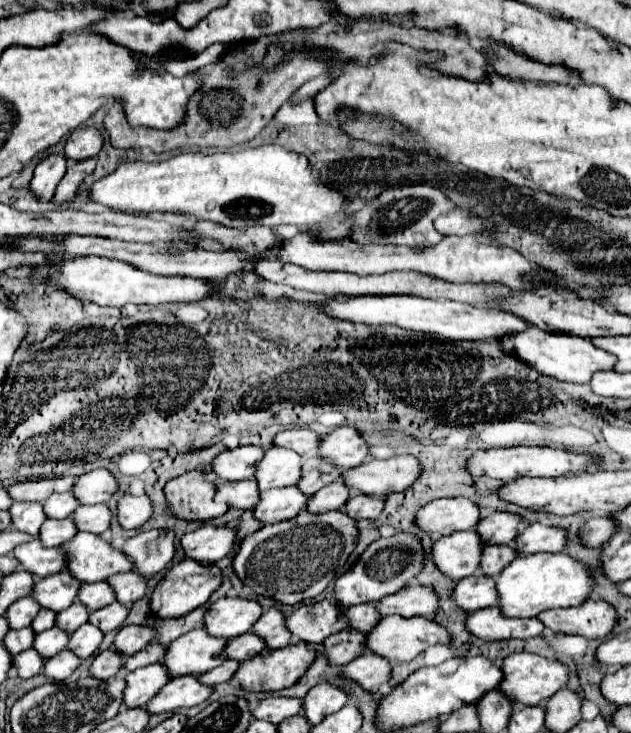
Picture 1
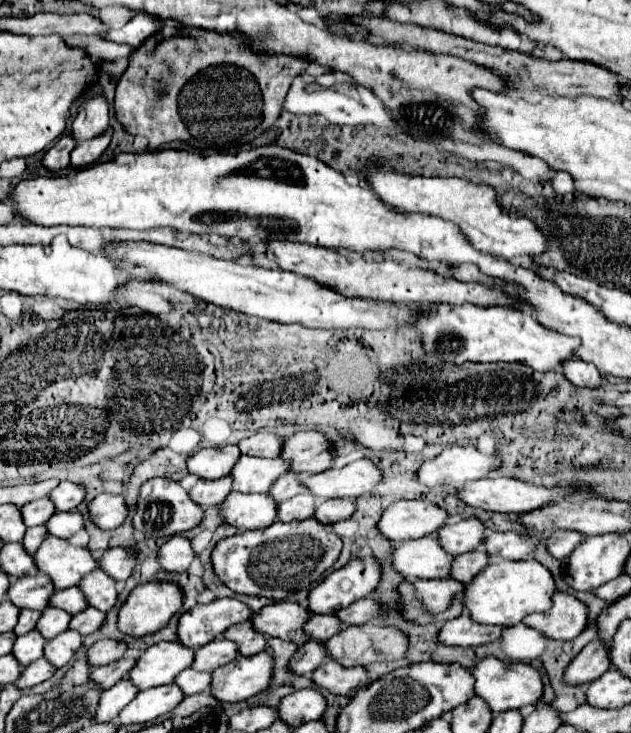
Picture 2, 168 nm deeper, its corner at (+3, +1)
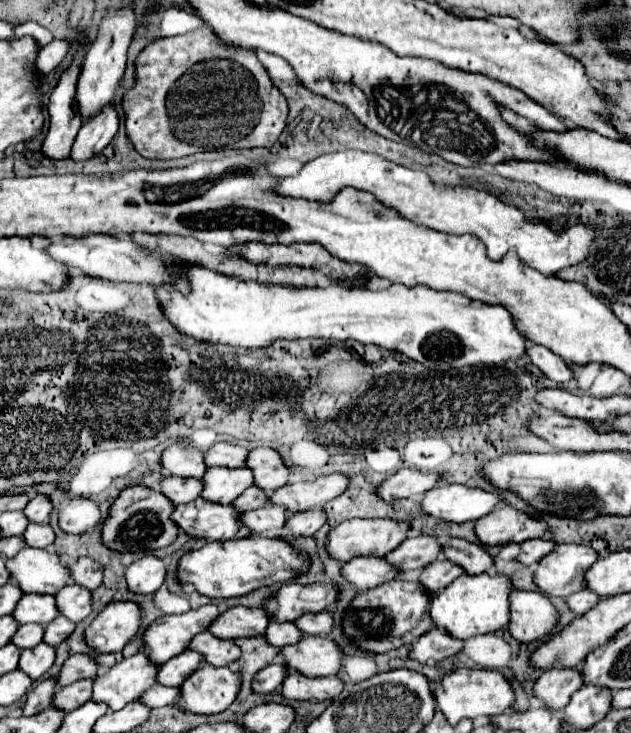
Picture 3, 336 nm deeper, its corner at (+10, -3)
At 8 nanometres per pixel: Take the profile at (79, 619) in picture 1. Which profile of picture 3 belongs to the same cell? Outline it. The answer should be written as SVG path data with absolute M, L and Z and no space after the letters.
M26 623L18 629L18 633L14 635L12 643L18 645L20 649L30 649L30 647L36 647L44 637L44 627L38 625L38 623Z

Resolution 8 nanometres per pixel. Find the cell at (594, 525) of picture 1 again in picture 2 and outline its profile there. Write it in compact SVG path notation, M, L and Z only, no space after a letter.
M553 531L547 537L547 551L551 557L565 561L569 557L569 553L583 541L583 535L579 535L577 531Z

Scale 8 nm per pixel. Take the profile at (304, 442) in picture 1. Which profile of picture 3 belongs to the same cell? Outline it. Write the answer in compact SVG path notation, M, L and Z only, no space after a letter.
M220 441L204 453L204 459L206 463L210 463L210 467L244 467L248 453L250 449L238 443Z

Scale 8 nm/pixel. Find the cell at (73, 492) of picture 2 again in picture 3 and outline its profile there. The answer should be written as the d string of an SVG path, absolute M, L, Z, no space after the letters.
M36 495L34 499L30 499L30 503L26 505L26 515L28 519L36 521L36 523L48 523L50 513L52 513L52 499L48 495Z

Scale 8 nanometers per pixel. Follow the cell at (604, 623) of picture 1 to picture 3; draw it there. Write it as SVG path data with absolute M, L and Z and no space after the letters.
M514 589L510 595L510 633L522 643L540 641L554 633L560 615L542 593Z

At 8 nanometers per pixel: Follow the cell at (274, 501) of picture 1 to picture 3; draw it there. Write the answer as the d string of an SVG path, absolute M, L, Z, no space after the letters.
M196 499L194 503L178 505L174 511L174 521L180 525L180 529L196 539L224 541L236 537L240 531L240 515L242 513L234 505L226 507L206 499Z

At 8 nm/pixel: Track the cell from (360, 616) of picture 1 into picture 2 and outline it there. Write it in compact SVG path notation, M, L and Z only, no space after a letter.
M311 615L305 623L305 635L309 635L309 639L329 639L345 627L347 625L333 615Z

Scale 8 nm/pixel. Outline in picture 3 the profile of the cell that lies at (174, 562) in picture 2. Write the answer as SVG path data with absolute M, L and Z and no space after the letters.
M146 555L126 571L126 581L134 593L152 593L162 587L166 579L166 565L154 555Z

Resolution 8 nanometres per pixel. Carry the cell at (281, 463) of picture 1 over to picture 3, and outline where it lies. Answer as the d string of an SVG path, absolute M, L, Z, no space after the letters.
M210 467L204 475L206 491L202 491L204 499L210 499L212 503L234 503L238 495L242 495L248 487L254 485L254 475L252 469L248 467L238 467L238 469L228 469L228 467Z

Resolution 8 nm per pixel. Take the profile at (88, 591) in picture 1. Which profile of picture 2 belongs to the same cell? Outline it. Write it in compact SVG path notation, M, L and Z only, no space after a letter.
M69 587L65 591L55 591L53 599L49 599L49 607L57 607L63 611L69 611L71 615L83 611L87 607L83 593L77 587Z

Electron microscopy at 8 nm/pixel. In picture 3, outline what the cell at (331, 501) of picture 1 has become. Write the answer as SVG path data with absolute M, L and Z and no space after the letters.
M270 503L270 507L246 511L242 515L242 523L252 529L252 533L272 533L280 531L288 521L288 509L282 505Z

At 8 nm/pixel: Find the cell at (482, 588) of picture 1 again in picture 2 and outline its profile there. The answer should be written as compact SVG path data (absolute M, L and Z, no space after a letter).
M445 577L445 579L415 579L411 583L415 587L415 593L419 597L419 601L423 603L423 607L431 613L437 615L441 611L445 611L453 597L459 597L459 601L463 601L463 583Z

